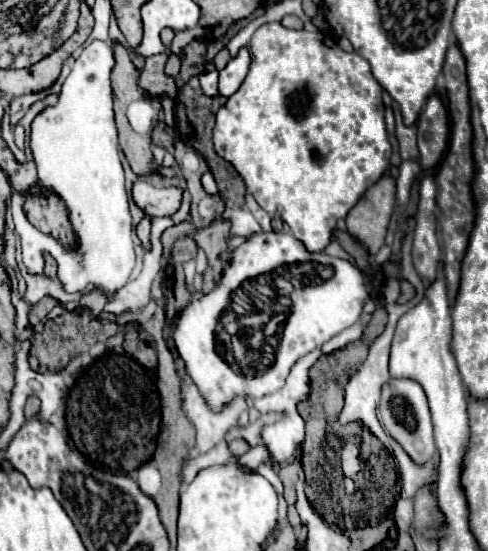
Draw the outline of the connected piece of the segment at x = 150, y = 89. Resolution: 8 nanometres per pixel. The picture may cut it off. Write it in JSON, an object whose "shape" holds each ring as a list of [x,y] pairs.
{"shape":[[[156,54],[156,56],[150,56],[146,58],[146,66],[140,74],[140,88],[152,96],[152,98],[162,98],[162,96],[168,96],[168,98],[176,98],[178,90],[176,90],[176,78],[168,76],[164,72],[164,66],[166,66],[166,58],[168,54]]]}

